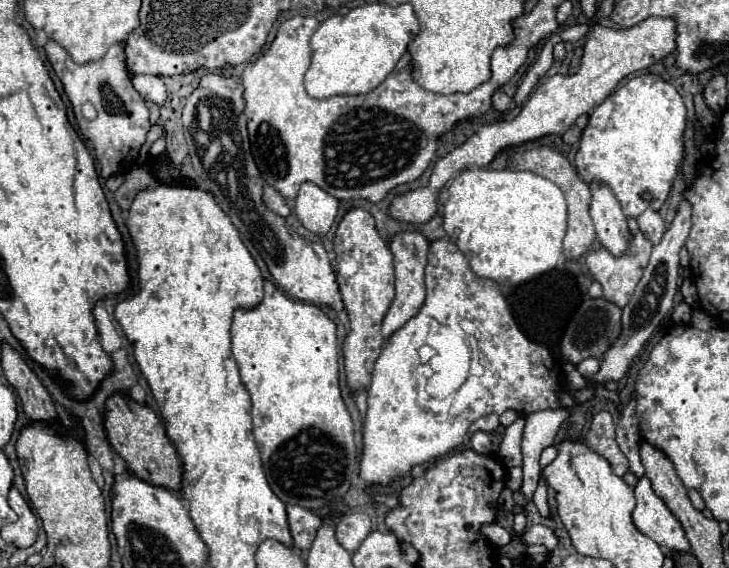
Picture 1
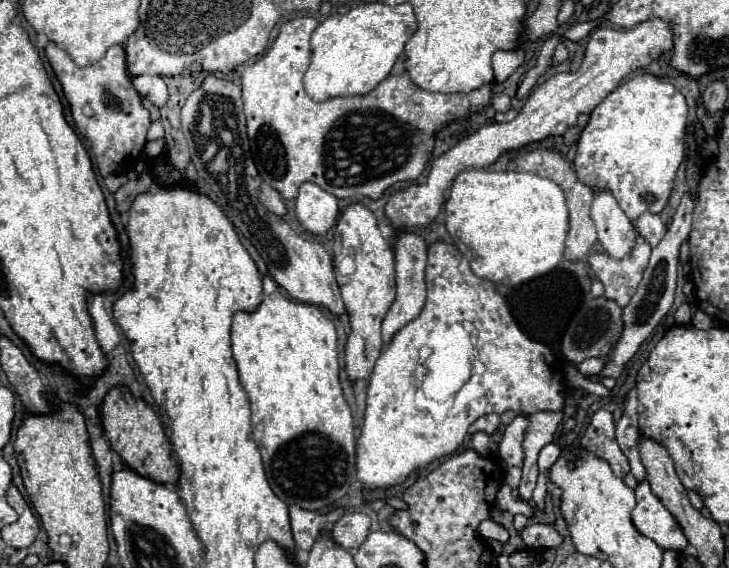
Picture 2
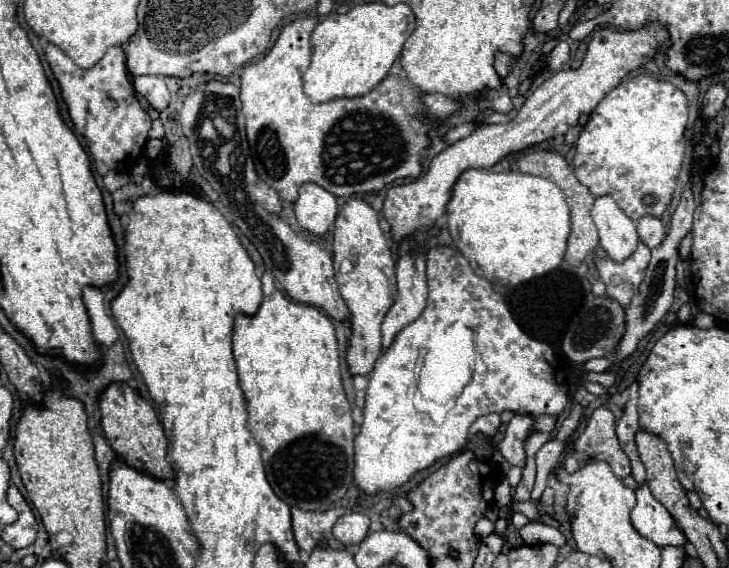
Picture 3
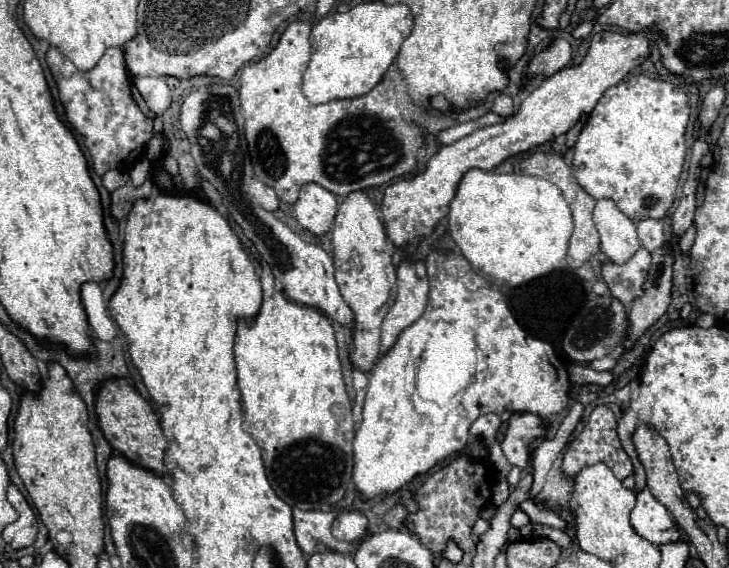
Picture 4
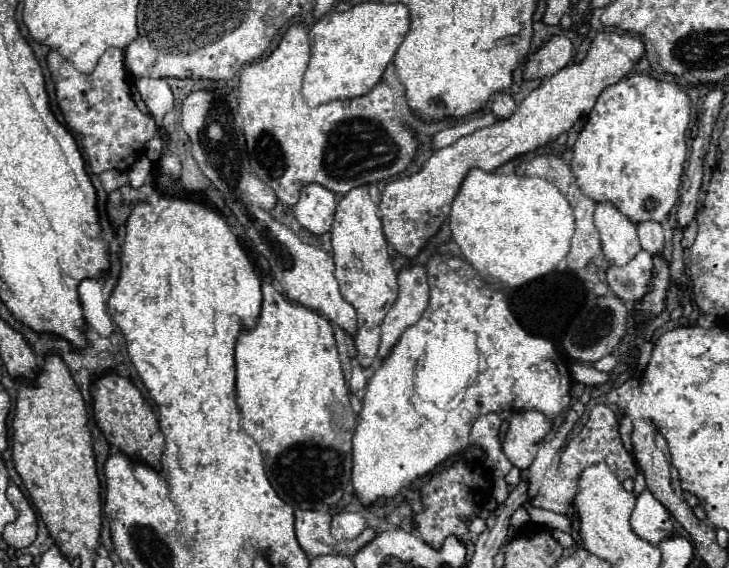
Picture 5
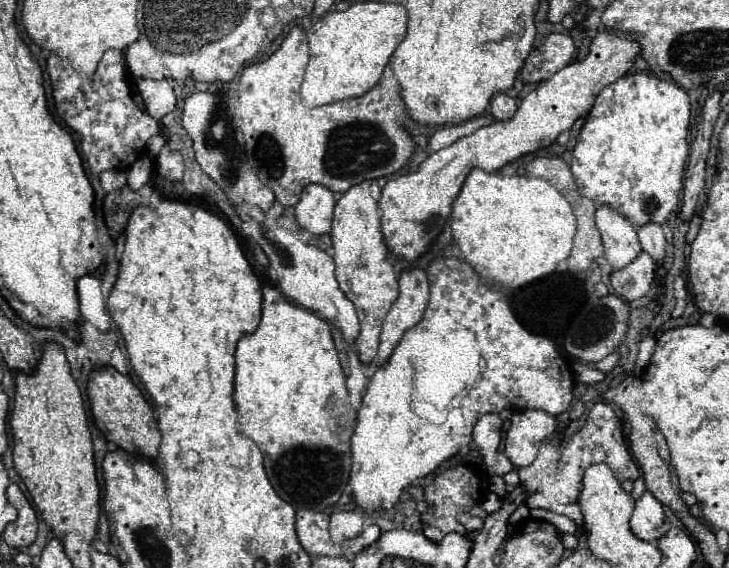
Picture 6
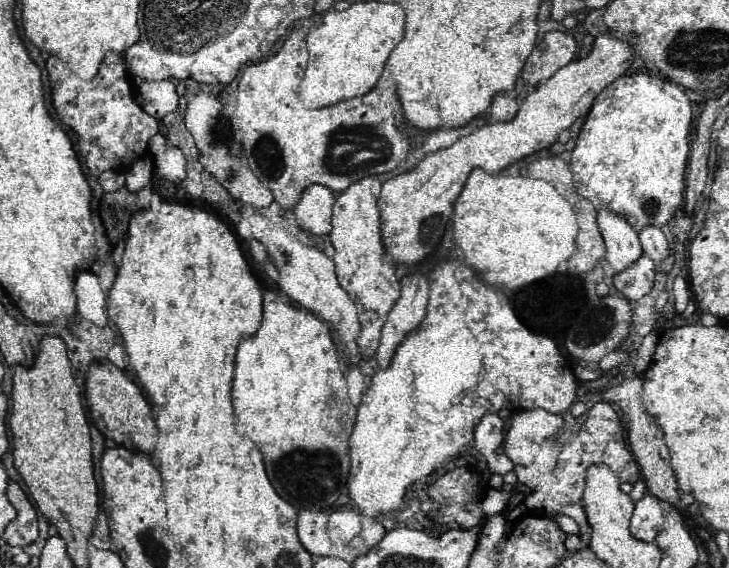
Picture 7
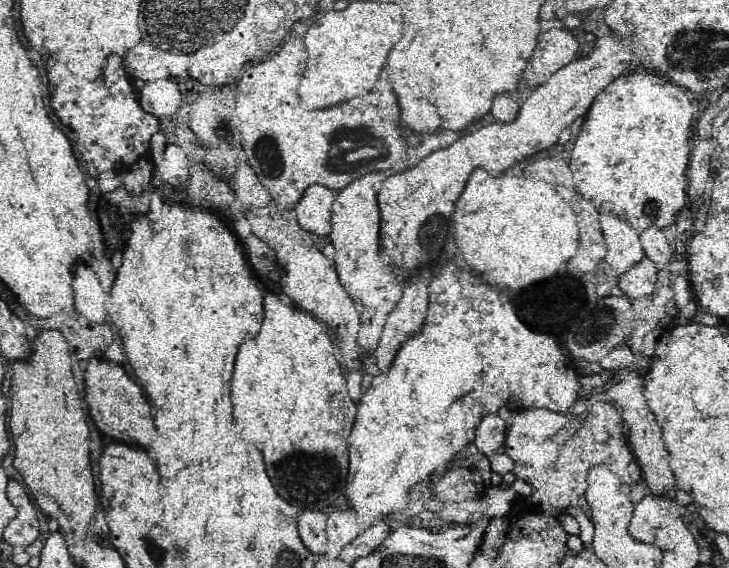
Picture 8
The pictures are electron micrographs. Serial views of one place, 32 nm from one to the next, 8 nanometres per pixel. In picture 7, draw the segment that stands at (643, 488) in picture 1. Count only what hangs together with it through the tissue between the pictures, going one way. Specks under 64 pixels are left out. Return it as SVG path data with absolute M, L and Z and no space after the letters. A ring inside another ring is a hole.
M644 494L634 508L634 516L630 520L630 530L636 538L644 542L652 542L658 532L664 530L664 510L658 498L652 494Z

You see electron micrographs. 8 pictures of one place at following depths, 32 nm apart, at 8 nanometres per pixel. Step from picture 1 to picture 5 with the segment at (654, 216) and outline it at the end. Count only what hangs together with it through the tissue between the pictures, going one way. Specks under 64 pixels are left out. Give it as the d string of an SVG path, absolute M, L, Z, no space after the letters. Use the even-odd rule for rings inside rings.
M648 220L648 222L640 222L638 224L638 236L640 236L640 244L644 250L648 250L652 256L654 254L662 254L664 250L664 232L662 232L662 224Z

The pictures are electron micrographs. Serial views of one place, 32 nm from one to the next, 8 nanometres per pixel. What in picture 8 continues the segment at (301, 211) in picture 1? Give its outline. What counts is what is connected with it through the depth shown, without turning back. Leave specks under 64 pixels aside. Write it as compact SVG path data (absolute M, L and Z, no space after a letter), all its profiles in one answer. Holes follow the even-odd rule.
M320 184L308 186L300 204L296 206L298 224L312 234L322 234L322 236L330 234L332 230L330 216L332 216L334 200L336 196L330 188L320 186Z

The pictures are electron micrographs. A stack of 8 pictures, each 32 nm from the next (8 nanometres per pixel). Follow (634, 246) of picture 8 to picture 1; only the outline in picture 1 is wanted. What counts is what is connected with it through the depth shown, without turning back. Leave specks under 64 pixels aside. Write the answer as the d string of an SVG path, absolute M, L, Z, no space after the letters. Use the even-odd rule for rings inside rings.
M590 182L590 192L590 216L600 244L614 256L624 254L630 240L630 230L626 226L626 214L622 212L614 192L602 182Z

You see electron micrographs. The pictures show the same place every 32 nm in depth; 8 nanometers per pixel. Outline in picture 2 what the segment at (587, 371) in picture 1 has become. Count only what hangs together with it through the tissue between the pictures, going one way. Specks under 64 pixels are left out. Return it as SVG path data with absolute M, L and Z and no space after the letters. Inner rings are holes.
M588 358L582 364L578 364L578 370L582 376L596 376L600 374L602 366L604 366L604 358Z

